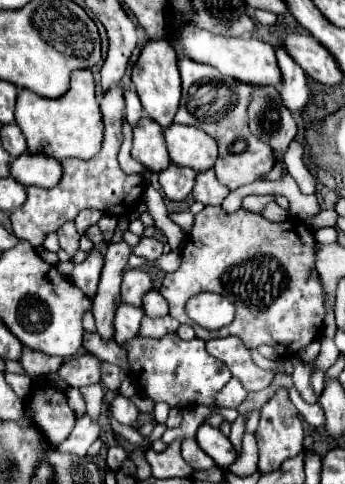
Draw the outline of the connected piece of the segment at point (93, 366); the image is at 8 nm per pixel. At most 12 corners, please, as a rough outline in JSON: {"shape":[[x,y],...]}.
{"shape":[[86,353],[58,373],[70,387],[100,383],[102,361]]}

